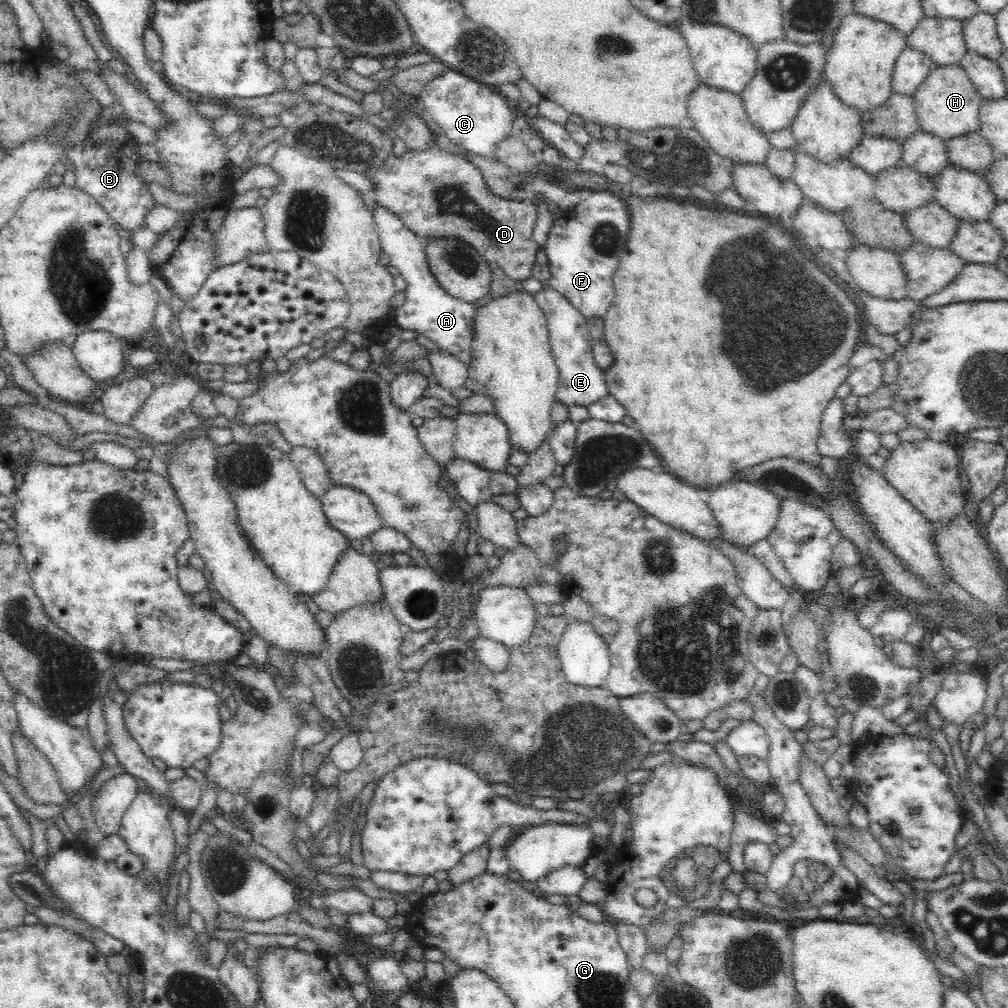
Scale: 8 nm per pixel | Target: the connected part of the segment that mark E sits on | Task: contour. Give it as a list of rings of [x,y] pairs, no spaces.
[[[552,287],[542,289],[532,295],[539,308],[544,312],[549,333],[551,354],[559,371],[555,400],[566,406],[588,406],[602,396],[609,394],[604,374],[595,364],[593,340],[590,337],[587,321],[567,302],[566,297]]]

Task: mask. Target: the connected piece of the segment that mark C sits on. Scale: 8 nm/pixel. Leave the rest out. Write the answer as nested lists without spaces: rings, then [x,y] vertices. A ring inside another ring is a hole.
[[[444,70],[422,88],[419,96],[424,101],[424,111],[438,124],[438,133],[449,147],[460,147],[480,157],[496,158],[499,144],[511,135],[514,112],[508,105],[509,100],[498,90],[469,79],[458,71]],[[452,90],[458,92],[456,104],[448,102],[448,94]]]

